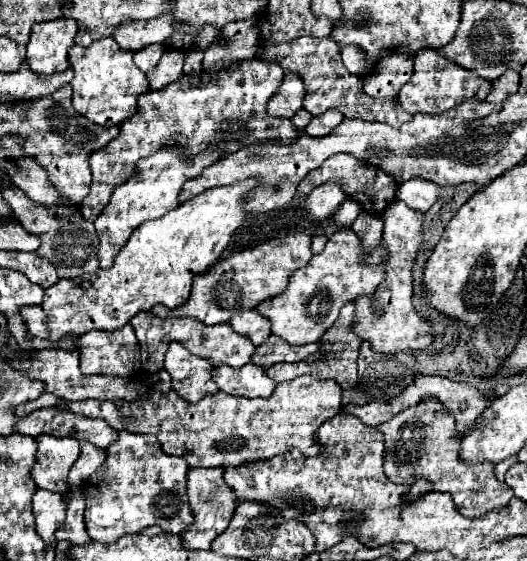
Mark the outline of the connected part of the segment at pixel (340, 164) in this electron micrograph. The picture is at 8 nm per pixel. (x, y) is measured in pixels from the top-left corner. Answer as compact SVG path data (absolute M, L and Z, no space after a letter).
M343 154L343 156L331 156L327 158L317 170L311 170L299 184L299 192L301 194L309 194L313 190L313 186L321 186L325 182L337 182L343 192L353 198L355 202L361 204L361 208L365 212L373 212L373 214L381 214L397 196L397 178L389 176L387 172L381 172L381 168L375 168L375 164L369 164L367 160Z

